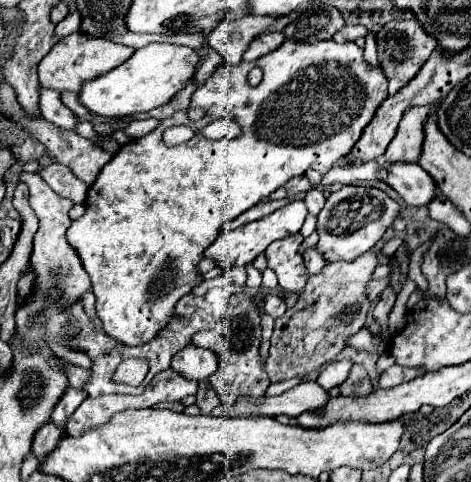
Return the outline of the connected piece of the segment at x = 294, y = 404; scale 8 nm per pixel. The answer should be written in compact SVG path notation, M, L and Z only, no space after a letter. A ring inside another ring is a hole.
M315 381L299 383L297 387L285 391L277 397L265 397L265 399L243 399L235 407L229 407L231 417L299 417L305 411L317 411L325 407L329 401L329 395L325 389L321 389Z

